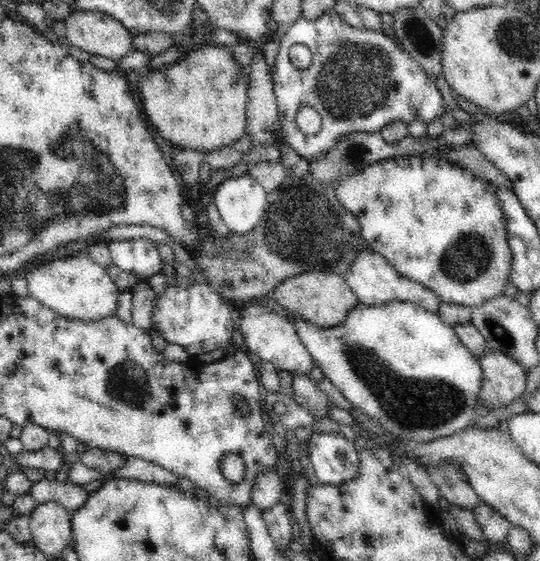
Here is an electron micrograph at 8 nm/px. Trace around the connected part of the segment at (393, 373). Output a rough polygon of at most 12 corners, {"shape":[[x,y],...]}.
{"shape":[[412,302],[301,342],[354,406],[428,443],[474,425],[483,373]]}

